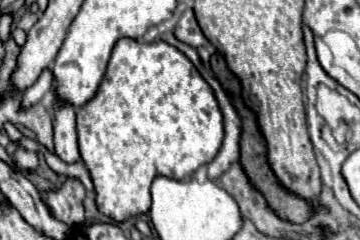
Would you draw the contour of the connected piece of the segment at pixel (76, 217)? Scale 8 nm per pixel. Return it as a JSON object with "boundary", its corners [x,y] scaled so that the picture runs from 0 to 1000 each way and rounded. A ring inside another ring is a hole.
{"boundary":[[[186,742],[186,758],[158,792],[131,792],[114,808],[136,892],[181,933],[231,933],[231,767],[208,742]]]}

